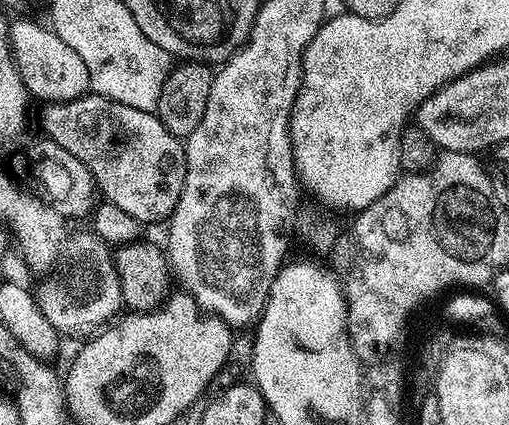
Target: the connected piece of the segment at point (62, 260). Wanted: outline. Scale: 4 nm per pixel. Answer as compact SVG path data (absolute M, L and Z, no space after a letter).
M85 228L81 234L69 233L64 238L50 273L44 277L48 276L35 288L34 297L42 316L60 335L91 335L121 313L122 288L113 251L91 229Z

